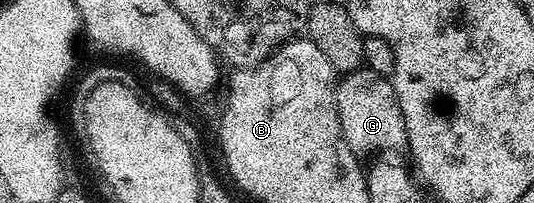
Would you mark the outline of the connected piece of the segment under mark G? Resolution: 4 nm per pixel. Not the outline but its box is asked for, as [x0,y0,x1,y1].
[336,66,407,157]

